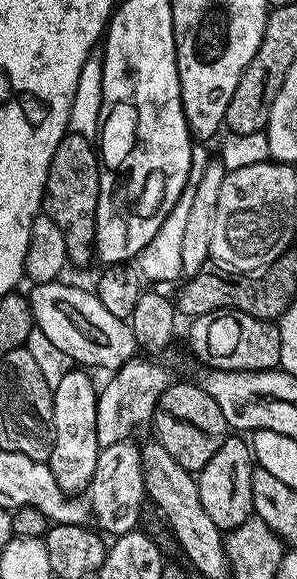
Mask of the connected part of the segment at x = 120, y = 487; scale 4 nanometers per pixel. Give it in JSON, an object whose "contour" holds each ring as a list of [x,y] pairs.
{"contour":[[[126,441],[100,450],[97,469],[91,478],[89,502],[94,522],[100,532],[118,537],[136,530],[143,515],[143,503],[147,499],[147,486],[143,480],[143,453],[140,444]]]}

